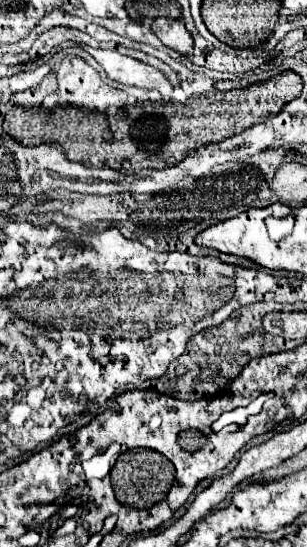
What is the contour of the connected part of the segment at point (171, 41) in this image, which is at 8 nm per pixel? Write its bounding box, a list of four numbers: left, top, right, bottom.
[153,17,193,55]

